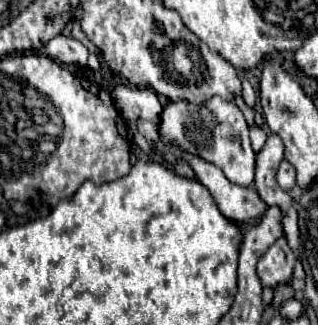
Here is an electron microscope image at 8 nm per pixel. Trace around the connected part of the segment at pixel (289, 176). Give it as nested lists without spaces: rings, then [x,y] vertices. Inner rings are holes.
[[[284,159],[278,167],[278,173],[276,173],[276,181],[278,183],[288,183],[288,191],[296,185],[296,171],[292,169],[292,165],[288,165],[288,161]]]

